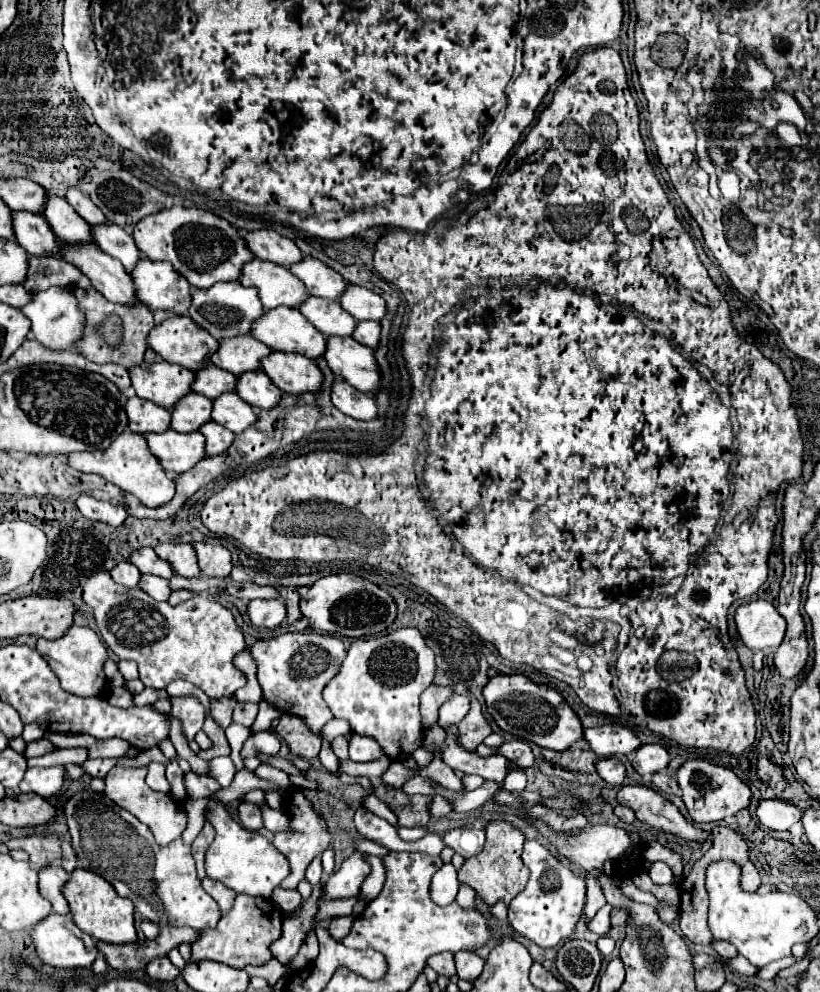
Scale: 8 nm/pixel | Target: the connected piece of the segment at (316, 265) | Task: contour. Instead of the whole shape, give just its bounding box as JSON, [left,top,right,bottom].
[289,258,347,300]

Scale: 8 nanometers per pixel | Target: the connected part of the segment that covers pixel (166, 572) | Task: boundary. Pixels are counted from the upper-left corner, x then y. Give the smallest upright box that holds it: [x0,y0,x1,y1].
[129,548,173,578]

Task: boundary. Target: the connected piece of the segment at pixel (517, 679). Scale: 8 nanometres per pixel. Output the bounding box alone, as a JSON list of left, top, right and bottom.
[483,674,583,750]

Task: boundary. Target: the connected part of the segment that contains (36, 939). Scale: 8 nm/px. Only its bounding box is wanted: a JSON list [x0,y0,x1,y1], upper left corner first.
[31,912,97,970]

